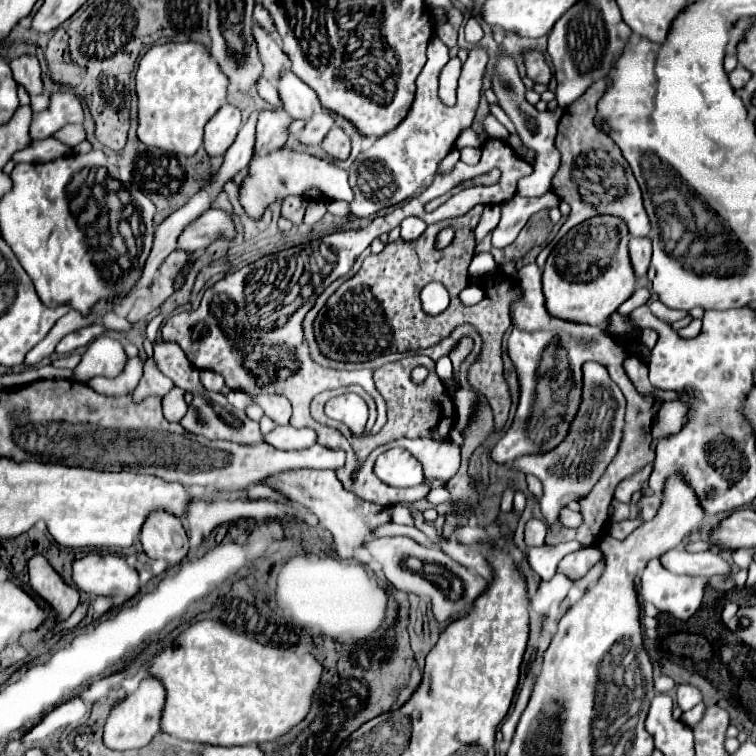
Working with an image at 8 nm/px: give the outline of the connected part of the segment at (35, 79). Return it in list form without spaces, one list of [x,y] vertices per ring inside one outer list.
[[[23,55],[9,63],[17,83],[25,85],[27,93],[41,93],[41,69],[35,55]]]

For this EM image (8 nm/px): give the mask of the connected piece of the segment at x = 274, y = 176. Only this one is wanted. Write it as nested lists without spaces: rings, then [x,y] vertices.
[[[287,147],[275,149],[271,153],[255,153],[253,159],[249,161],[247,175],[243,177],[239,185],[239,203],[245,209],[245,213],[253,219],[259,221],[263,213],[275,203],[283,201],[289,195],[303,197],[311,189],[317,189],[321,193],[323,201],[351,201],[353,191],[347,183],[347,171],[337,167],[333,159],[327,157],[315,157],[309,153],[299,153]]]

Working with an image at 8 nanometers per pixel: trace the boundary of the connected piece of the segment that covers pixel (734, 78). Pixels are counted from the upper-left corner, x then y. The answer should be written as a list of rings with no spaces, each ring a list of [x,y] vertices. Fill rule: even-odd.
[[[737,65],[737,67],[729,73],[729,81],[731,81],[731,85],[733,85],[735,89],[741,89],[749,79],[751,79],[751,73],[749,73],[745,67],[741,67],[741,65]]]

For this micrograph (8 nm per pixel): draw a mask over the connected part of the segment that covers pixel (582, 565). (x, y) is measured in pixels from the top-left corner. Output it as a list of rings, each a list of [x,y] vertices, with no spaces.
[[[589,547],[567,555],[561,563],[559,563],[559,573],[565,573],[569,579],[581,579],[593,565],[597,565],[603,557],[601,557],[600,548]]]

